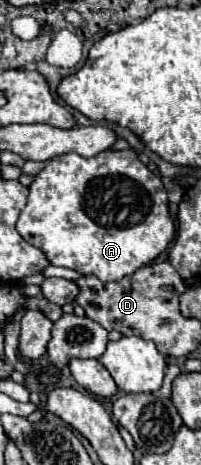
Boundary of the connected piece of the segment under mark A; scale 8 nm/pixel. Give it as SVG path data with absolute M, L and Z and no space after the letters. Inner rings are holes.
M104 150L92 158L82 158L70 152L52 158L30 184L28 204L24 206L16 228L26 242L48 256L50 264L74 268L104 282L120 280L154 262L176 236L176 224L168 206L168 192L160 176L154 176L154 172L140 162L134 150Z

